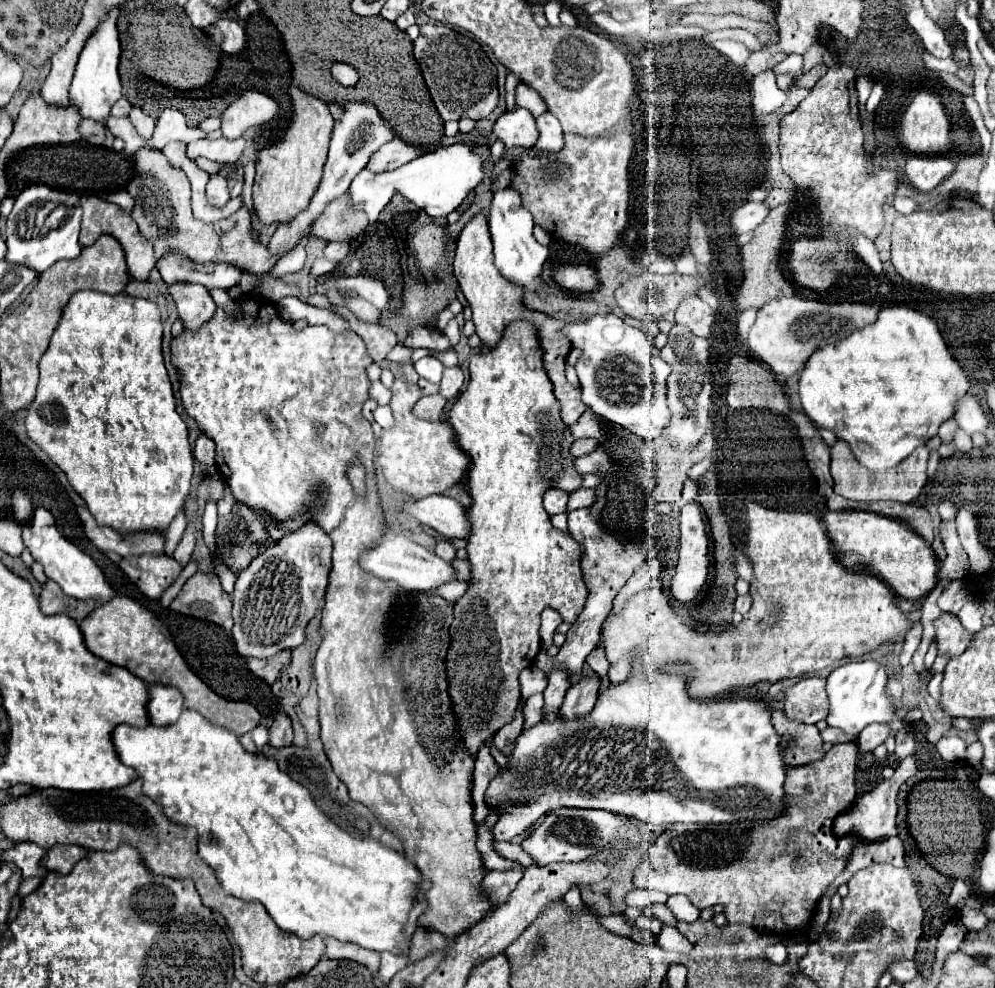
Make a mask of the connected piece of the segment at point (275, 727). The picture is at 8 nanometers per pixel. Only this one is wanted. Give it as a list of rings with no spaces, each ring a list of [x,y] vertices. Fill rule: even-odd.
[[[284,713],[276,715],[276,721],[270,727],[270,747],[288,747],[292,743],[292,723],[290,717]]]

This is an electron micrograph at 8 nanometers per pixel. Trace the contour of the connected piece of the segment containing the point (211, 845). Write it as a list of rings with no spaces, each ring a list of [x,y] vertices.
[[[186,709],[178,723],[170,727],[148,725],[136,729],[118,725],[114,729],[114,745],[120,761],[136,769],[144,781],[144,793],[158,801],[172,821],[202,829],[202,859],[216,871],[228,895],[262,903],[280,929],[300,939],[310,939],[312,935],[334,937],[376,953],[388,951],[394,955],[410,949],[410,939],[420,927],[418,919],[428,909],[426,893],[430,881],[422,877],[404,853],[374,839],[356,839],[338,829],[318,809],[310,791],[282,773],[272,757],[248,753],[234,733],[212,725],[192,709]]]

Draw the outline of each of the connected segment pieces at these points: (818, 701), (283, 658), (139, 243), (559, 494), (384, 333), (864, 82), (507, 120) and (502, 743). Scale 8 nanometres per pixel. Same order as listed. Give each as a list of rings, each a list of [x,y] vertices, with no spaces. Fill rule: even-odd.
[[[808,677],[784,691],[784,713],[786,717],[800,723],[818,723],[828,715],[826,701],[826,679]]]
[[[280,651],[272,659],[248,659],[248,669],[268,685],[280,679],[286,665],[290,665],[290,651]]]
[[[88,195],[82,197],[82,209],[84,209],[84,217],[82,217],[82,231],[80,231],[80,243],[82,247],[92,245],[100,233],[108,233],[112,237],[116,237],[126,253],[126,263],[128,263],[128,271],[130,277],[136,281],[148,281],[150,279],[150,271],[154,269],[156,263],[156,253],[154,253],[154,245],[152,241],[146,241],[140,231],[138,225],[134,223],[134,219],[128,213],[120,213],[120,209],[108,201],[102,201],[96,195]]]
[[[550,489],[544,495],[544,509],[548,511],[548,515],[558,515],[558,513],[566,513],[566,493],[560,489]]]
[[[334,307],[330,311],[334,315],[338,315],[338,317],[342,317],[344,321],[348,321],[348,325],[352,327],[352,331],[358,333],[364,339],[364,343],[368,347],[368,353],[370,353],[370,357],[376,363],[384,361],[386,355],[390,353],[390,349],[394,345],[398,345],[398,337],[396,337],[394,331],[390,331],[390,329],[386,329],[382,325],[372,325],[372,323],[360,321],[348,307]]]
[[[864,75],[856,79],[856,91],[858,91],[858,97],[860,97],[862,103],[868,99],[870,89],[872,89],[872,79],[868,79],[868,77],[864,77]]]
[[[512,109],[500,115],[500,119],[494,125],[494,137],[502,139],[506,149],[514,147],[532,147],[538,139],[536,119],[526,109]]]
[[[520,699],[518,709],[516,709],[516,715],[514,715],[514,721],[512,721],[510,725],[502,727],[502,729],[496,733],[496,737],[492,739],[494,747],[496,747],[498,751],[502,751],[504,755],[508,755],[508,753],[512,751],[510,741],[512,741],[512,739],[522,731],[522,727],[524,727],[524,715],[522,715],[522,705],[524,705],[524,701],[526,701],[526,699]]]

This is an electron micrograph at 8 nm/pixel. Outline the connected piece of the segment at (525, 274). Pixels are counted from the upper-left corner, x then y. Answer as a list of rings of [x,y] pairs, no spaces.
[[[512,187],[494,191],[492,199],[490,199],[490,237],[492,237],[492,245],[494,245],[494,261],[496,267],[500,269],[500,273],[504,277],[508,277],[510,281],[516,281],[518,285],[522,285],[526,291],[538,293],[538,273],[540,269],[544,269],[544,263],[548,259],[548,247],[540,245],[534,237],[532,237],[532,215],[530,211],[522,205],[520,193]]]

